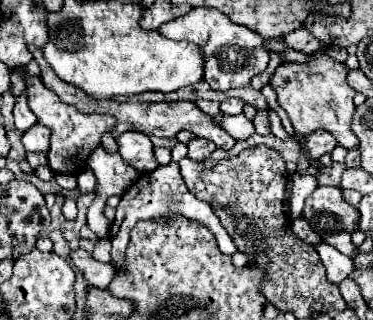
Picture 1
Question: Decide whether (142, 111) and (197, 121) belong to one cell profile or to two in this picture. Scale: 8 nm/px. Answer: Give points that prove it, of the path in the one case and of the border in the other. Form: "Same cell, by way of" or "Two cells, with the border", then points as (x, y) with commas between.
Same cell, by way of (148, 122)

